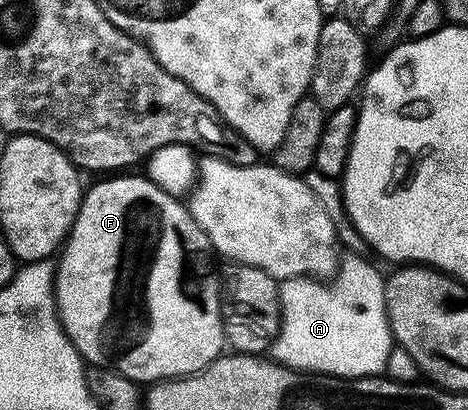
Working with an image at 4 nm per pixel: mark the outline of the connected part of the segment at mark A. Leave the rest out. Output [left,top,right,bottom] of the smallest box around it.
[273,259,393,379]

